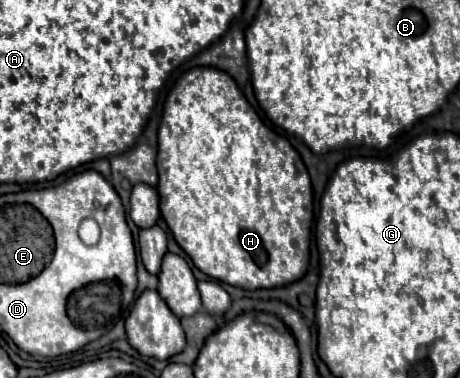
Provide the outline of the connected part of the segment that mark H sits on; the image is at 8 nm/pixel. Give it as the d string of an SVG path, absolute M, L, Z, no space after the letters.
M198 66L190 70L184 78L176 82L172 92L168 94L164 102L164 114L162 122L158 128L158 194L160 194L160 212L162 218L166 220L168 228L174 234L174 240L178 246L192 258L194 266L200 268L204 274L210 278L216 278L220 282L240 286L244 290L258 290L258 288L274 288L274 286L284 286L294 280L300 280L306 272L308 258L310 258L310 228L312 228L312 218L314 218L314 206L312 206L312 186L310 186L310 176L306 172L306 166L300 158L300 154L292 148L292 144L278 136L274 130L270 130L256 110L248 104L244 94L238 90L234 78L218 68L212 66Z

